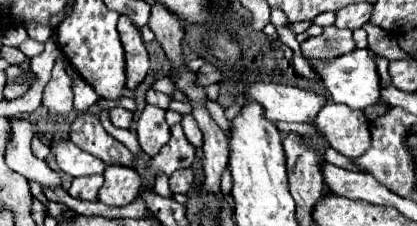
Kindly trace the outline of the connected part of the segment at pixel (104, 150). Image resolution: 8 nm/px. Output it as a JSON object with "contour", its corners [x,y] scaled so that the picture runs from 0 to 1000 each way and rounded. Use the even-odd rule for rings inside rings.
{"contour":[[[201,496],[168,558],[168,628],[177,628],[192,664],[216,673],[264,726],[317,735],[317,673],[283,619],[273,619],[240,549],[235,513]]]}

